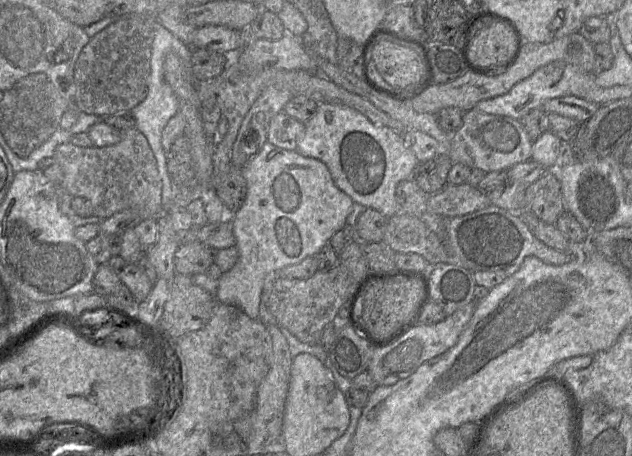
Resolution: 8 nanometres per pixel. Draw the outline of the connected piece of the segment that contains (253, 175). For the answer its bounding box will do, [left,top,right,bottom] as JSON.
[216,142,354,318]

